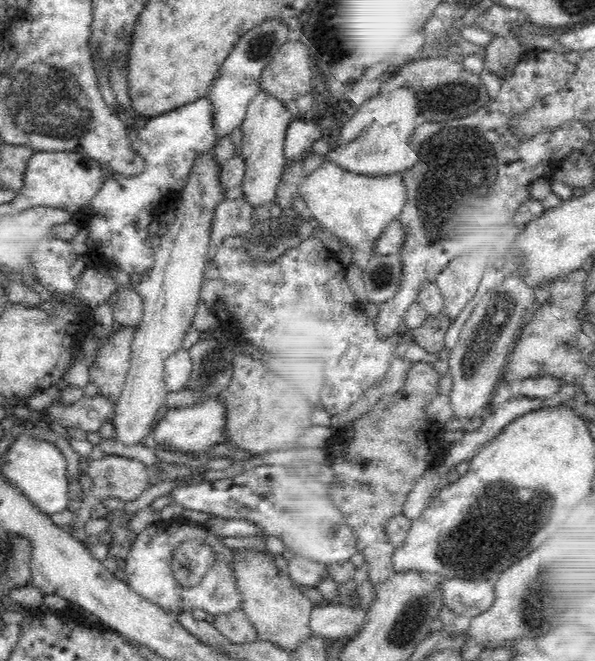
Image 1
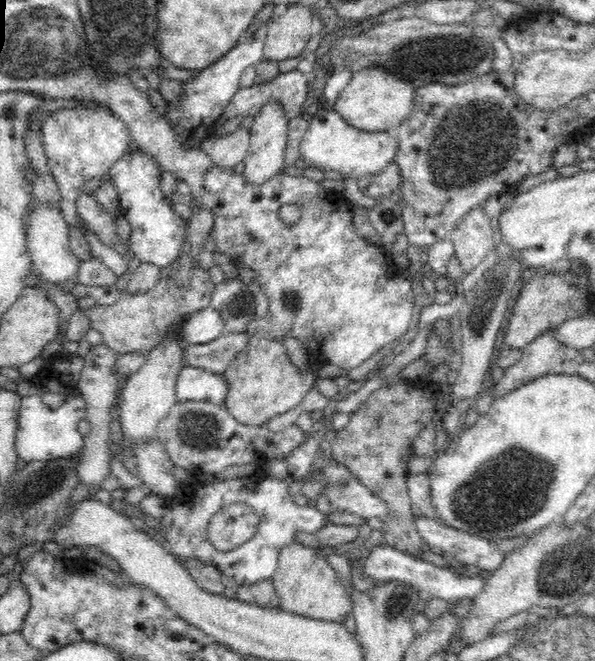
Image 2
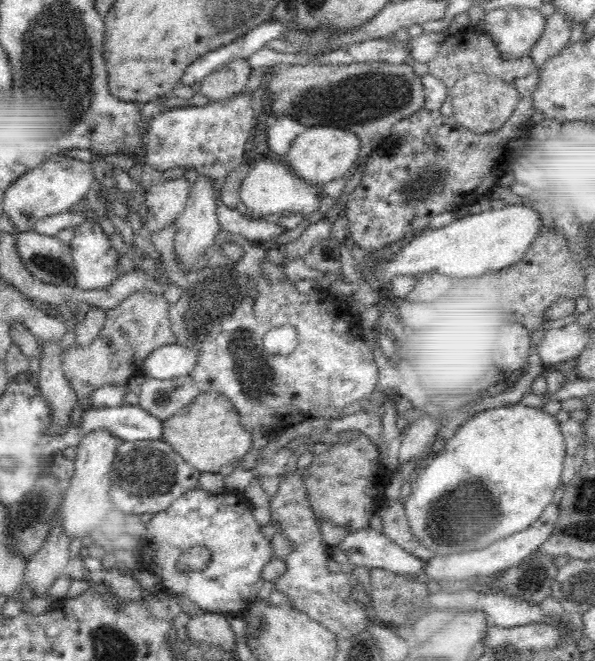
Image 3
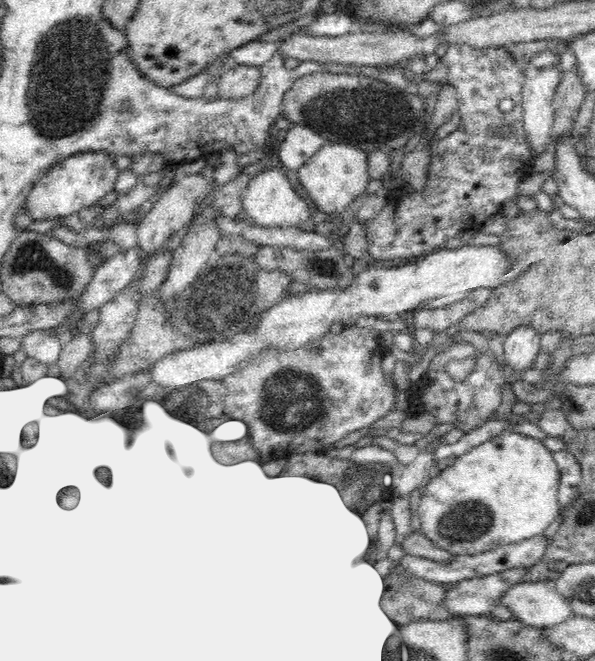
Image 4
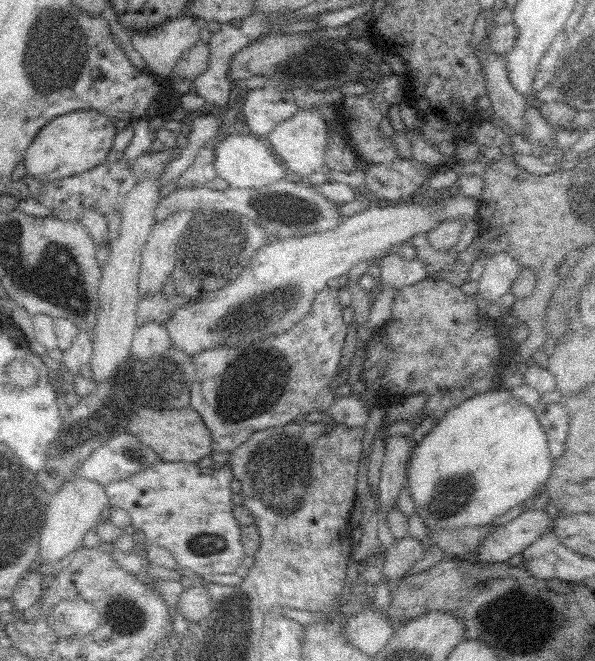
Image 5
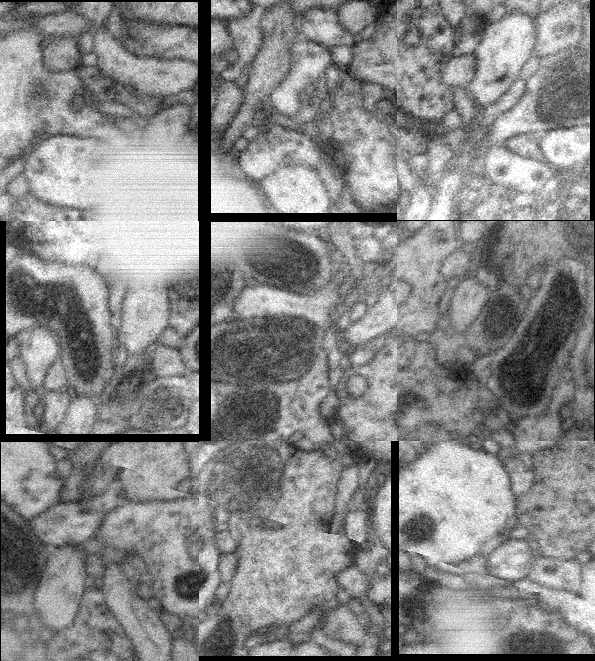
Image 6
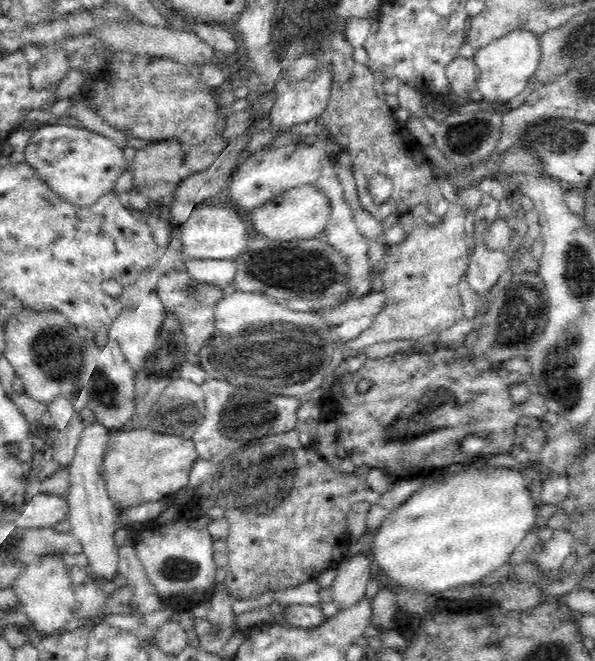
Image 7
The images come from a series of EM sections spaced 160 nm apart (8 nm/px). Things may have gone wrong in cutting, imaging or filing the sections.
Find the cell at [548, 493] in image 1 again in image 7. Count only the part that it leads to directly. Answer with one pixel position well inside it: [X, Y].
[455, 532]

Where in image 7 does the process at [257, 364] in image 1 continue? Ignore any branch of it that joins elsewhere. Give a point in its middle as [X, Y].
[141, 467]

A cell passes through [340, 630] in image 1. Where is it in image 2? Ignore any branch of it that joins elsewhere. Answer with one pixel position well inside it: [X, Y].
[384, 563]

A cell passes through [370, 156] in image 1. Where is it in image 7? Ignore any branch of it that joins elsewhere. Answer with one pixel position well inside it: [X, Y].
[297, 215]

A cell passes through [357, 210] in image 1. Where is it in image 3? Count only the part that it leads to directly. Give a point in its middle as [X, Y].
[272, 188]

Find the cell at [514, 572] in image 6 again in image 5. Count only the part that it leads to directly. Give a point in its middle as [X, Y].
[507, 541]

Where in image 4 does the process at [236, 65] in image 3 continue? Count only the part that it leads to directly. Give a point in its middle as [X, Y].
[241, 81]

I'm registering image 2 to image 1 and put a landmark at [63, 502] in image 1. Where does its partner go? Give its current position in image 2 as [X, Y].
[85, 456]

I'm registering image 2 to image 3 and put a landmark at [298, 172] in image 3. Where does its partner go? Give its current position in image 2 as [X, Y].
[343, 132]

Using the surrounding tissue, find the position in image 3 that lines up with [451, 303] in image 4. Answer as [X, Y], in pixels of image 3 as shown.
[420, 290]

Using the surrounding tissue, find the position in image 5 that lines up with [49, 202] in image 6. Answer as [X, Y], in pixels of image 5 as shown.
[48, 167]

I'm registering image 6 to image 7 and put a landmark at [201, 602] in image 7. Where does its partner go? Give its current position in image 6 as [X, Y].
[199, 613]

